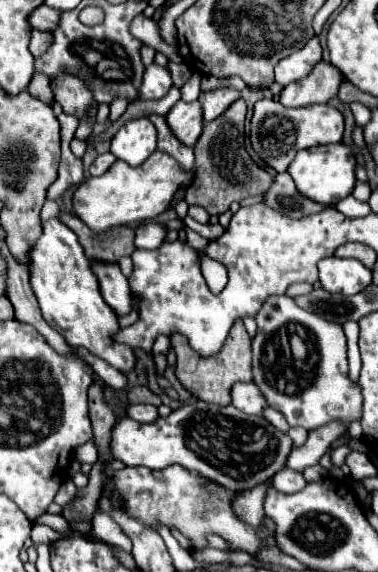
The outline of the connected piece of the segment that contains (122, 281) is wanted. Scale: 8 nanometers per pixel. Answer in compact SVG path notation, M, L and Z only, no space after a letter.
M90 261L94 275L100 283L100 293L104 301L116 311L116 315L126 315L132 309L128 279L122 275L118 263L116 265L100 265L100 261Z

